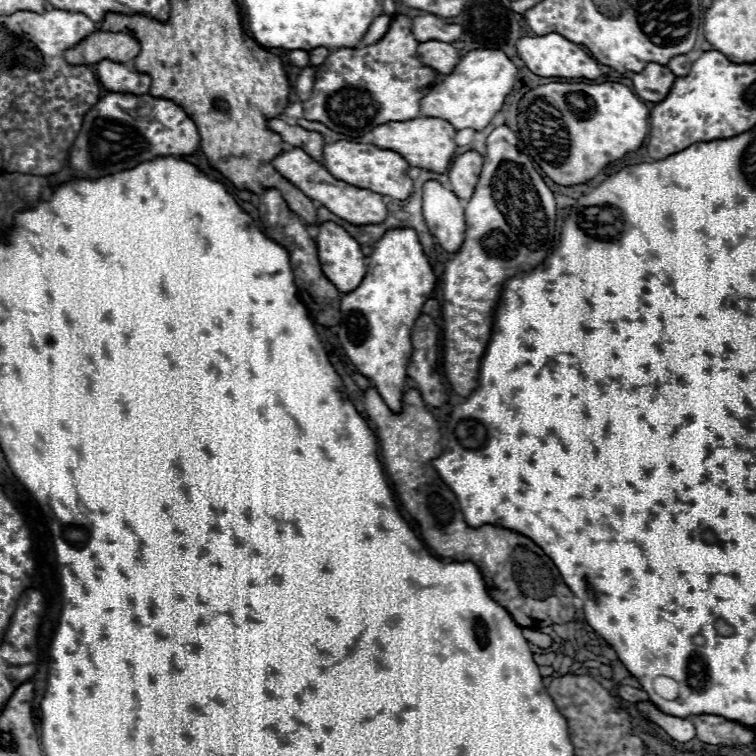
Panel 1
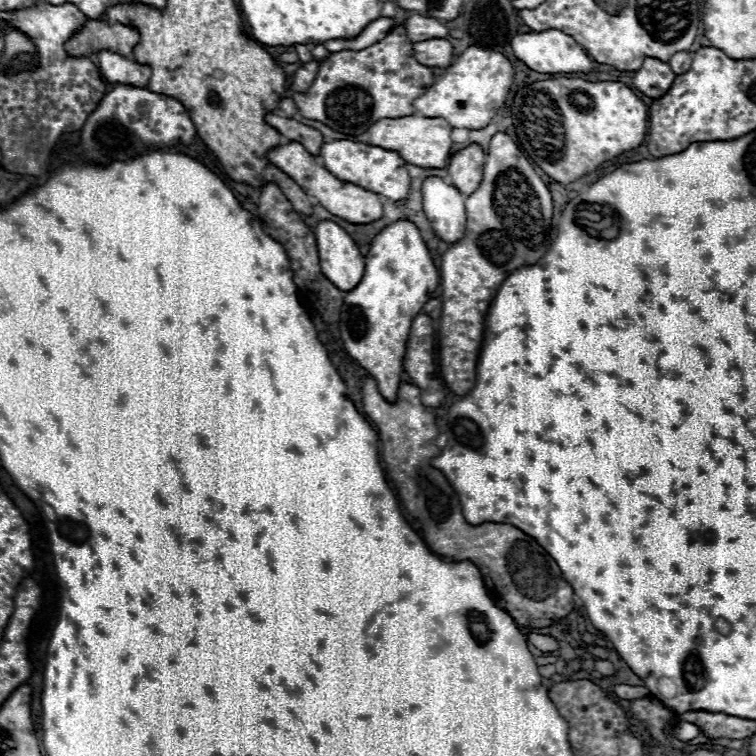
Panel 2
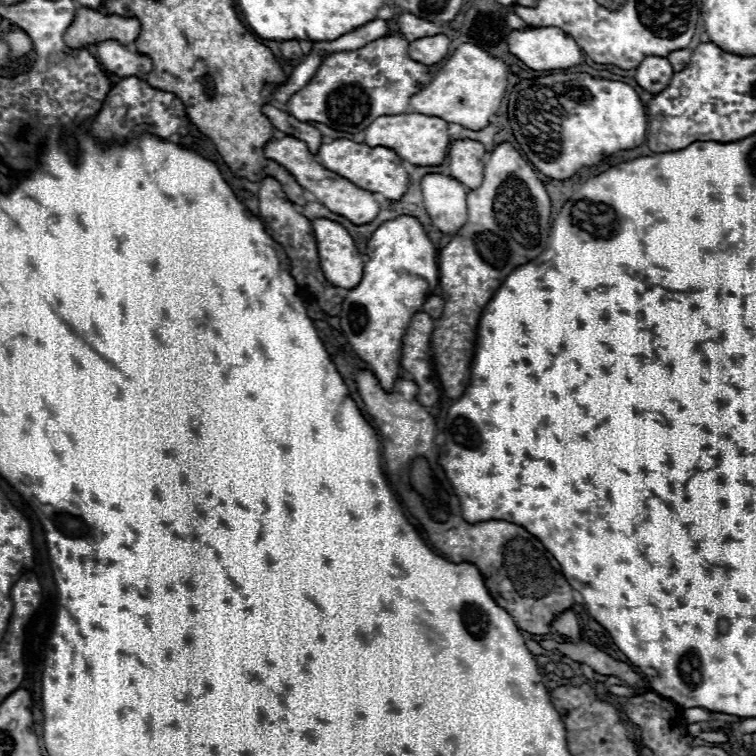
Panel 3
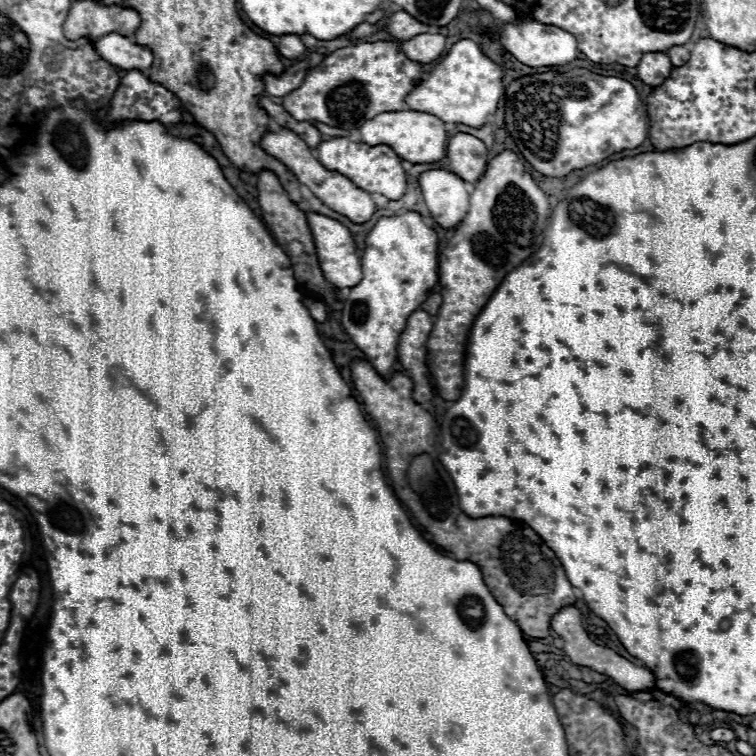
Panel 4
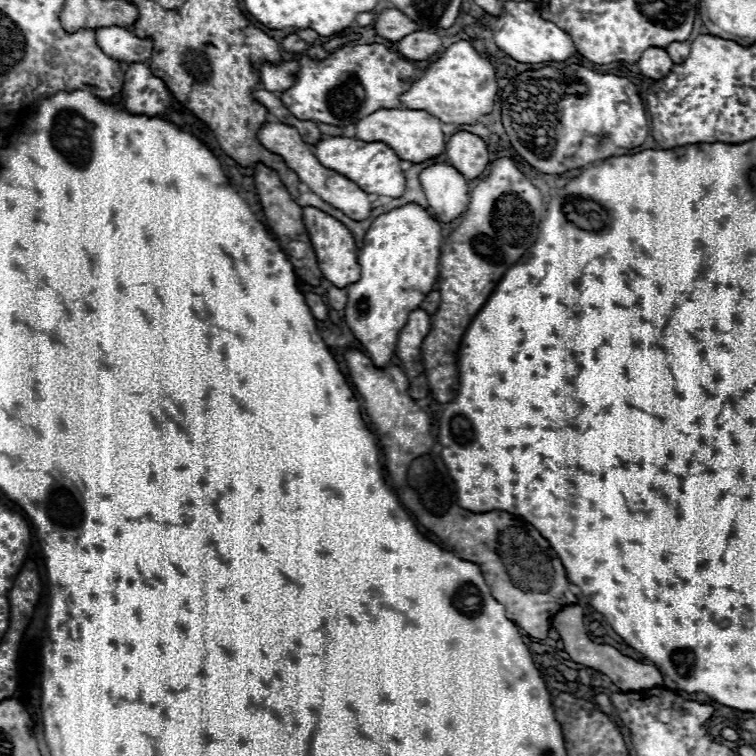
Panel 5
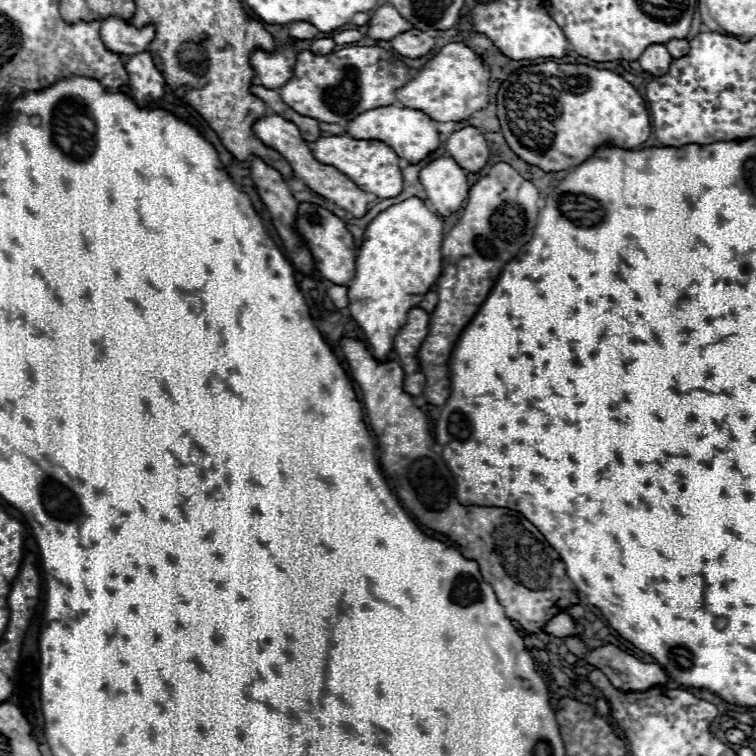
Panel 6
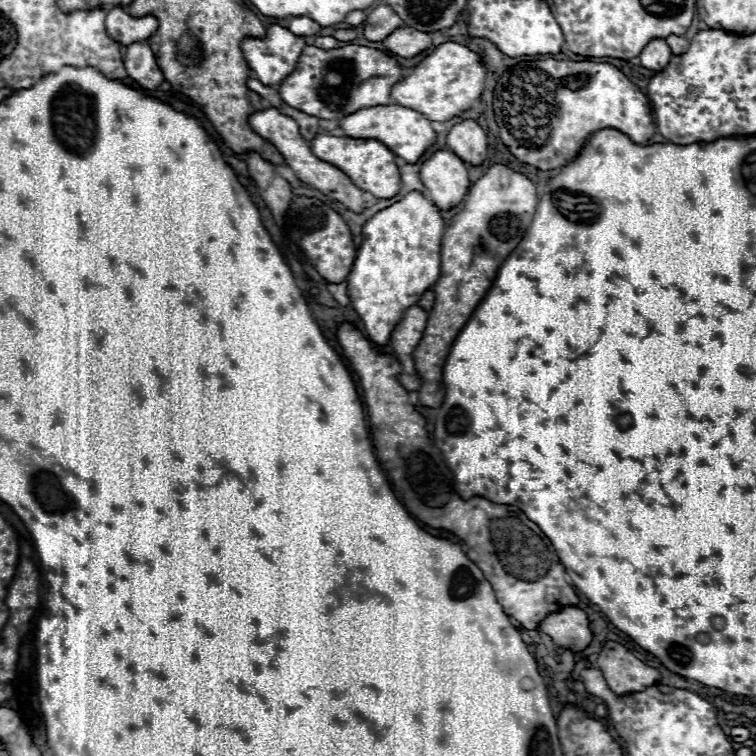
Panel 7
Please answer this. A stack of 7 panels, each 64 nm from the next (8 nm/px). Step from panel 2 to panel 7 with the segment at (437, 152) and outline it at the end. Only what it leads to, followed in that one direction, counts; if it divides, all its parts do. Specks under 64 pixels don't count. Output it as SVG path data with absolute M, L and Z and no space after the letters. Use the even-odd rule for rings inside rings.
M390 104L390 106L374 106L374 108L362 108L356 110L354 114L348 114L340 122L342 130L346 136L352 138L374 138L380 140L384 146L388 146L396 156L404 158L408 164L418 162L418 158L434 144L436 132L430 126L430 120L422 116L420 112L400 106L400 104Z

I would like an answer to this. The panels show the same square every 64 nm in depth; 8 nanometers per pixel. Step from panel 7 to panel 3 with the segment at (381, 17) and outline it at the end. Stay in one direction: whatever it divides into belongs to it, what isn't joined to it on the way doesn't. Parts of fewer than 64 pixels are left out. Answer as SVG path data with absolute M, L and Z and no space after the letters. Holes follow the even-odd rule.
M400 14L396 18L396 26L398 26L398 32L408 40L418 40L418 38L424 38L424 36L434 36L440 32L440 28L434 24L434 22L428 22L428 20L422 20L422 18L416 18L414 14Z

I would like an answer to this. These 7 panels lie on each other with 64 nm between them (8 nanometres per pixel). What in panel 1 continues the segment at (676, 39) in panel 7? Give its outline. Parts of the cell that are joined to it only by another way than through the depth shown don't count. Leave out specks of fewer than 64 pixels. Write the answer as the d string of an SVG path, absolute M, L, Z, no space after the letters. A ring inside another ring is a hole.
M680 54L680 56L674 56L670 62L668 62L668 68L672 70L674 76L686 76L690 72L690 58L686 54Z

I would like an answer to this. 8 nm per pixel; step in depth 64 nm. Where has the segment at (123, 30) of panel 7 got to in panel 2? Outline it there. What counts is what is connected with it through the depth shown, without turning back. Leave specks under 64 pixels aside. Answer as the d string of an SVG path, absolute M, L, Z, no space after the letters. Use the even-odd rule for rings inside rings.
M102 50L98 54L98 68L102 76L112 84L132 84L146 88L150 80L150 66L138 64L132 58L126 58L112 50Z

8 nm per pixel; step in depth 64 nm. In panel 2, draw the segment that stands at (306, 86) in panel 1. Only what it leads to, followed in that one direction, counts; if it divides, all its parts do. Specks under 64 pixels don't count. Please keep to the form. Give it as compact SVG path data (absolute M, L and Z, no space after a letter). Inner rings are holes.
M310 60L310 62L302 64L296 70L296 74L294 74L294 80L290 84L290 90L292 92L306 92L312 86L312 82L314 82L319 66L320 62L318 60Z

